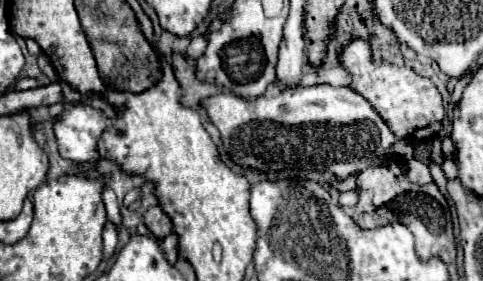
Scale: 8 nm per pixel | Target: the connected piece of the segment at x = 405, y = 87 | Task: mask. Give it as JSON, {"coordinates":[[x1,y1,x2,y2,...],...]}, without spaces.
{"coordinates":[[364,40,350,42,348,48,342,52,340,60,344,62,344,68,352,74,350,88,364,94,364,98,368,98,368,102,376,108,376,112,384,118,384,122,388,122,396,138,402,140,406,136,420,136,424,130,426,136,438,134,444,118,444,106,442,106,442,96,438,88,432,84,432,80,418,76,408,66,394,66,394,64,374,66,370,56,372,52,368,50,368,42]]}

